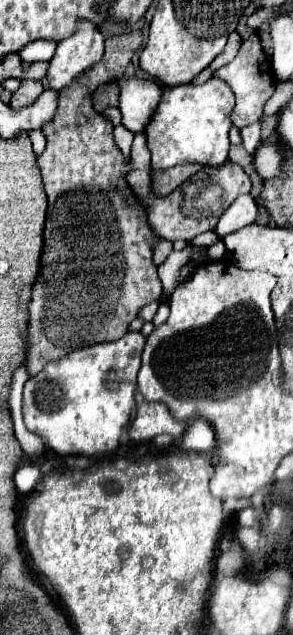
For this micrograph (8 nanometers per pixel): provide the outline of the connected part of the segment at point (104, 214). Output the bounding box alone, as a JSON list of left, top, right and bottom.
[25,29,163,375]

